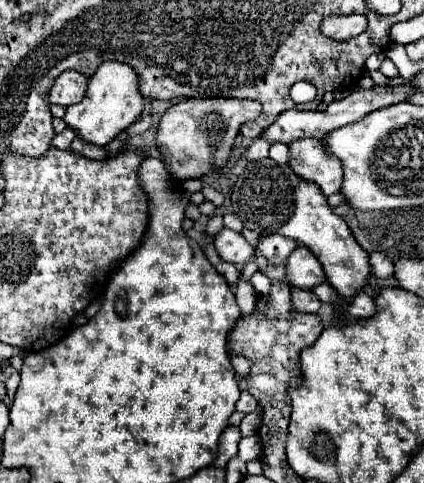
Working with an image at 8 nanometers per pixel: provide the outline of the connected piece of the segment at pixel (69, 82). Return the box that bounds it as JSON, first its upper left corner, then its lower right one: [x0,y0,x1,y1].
[50,70,88,108]

